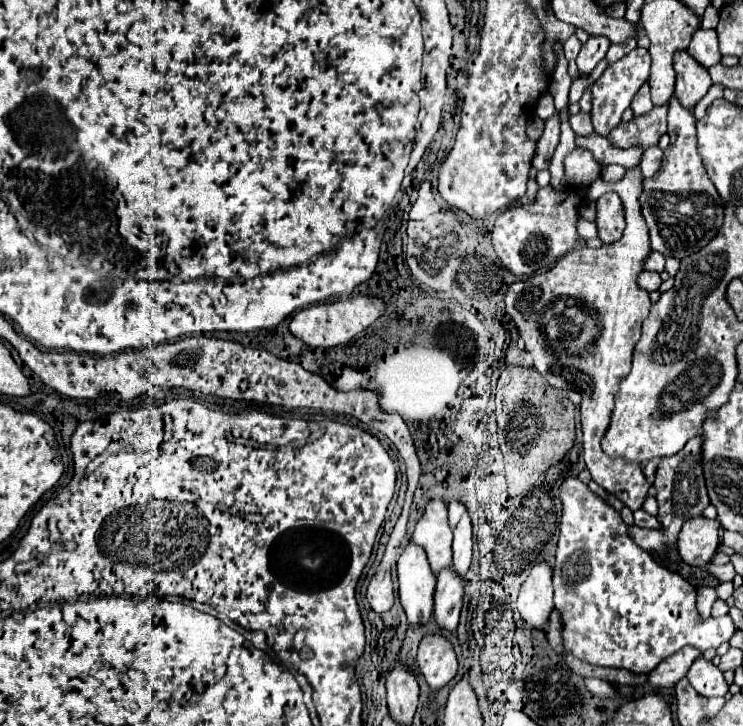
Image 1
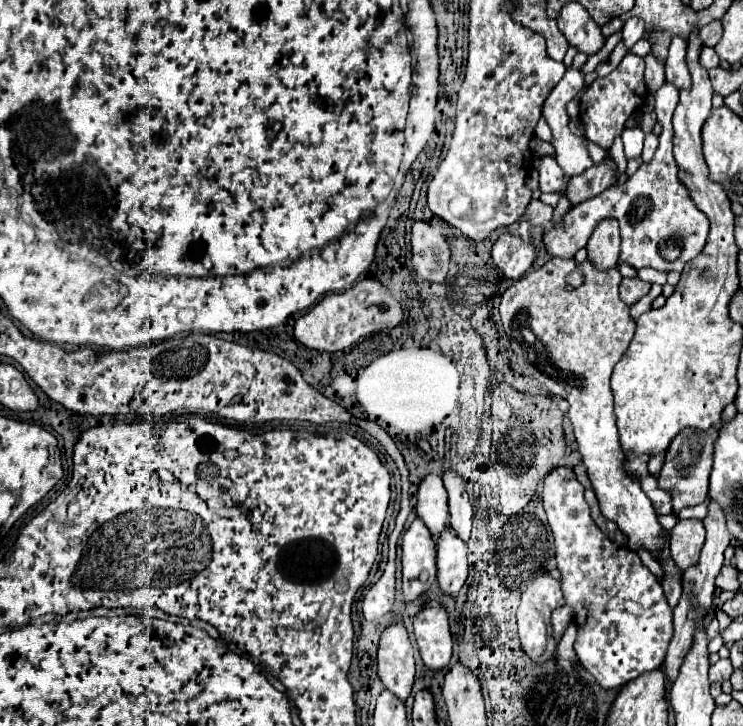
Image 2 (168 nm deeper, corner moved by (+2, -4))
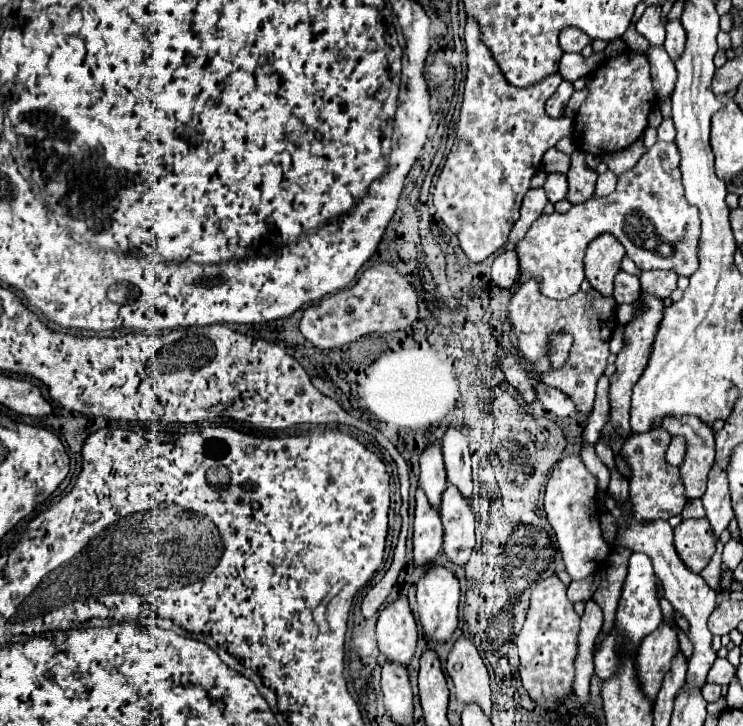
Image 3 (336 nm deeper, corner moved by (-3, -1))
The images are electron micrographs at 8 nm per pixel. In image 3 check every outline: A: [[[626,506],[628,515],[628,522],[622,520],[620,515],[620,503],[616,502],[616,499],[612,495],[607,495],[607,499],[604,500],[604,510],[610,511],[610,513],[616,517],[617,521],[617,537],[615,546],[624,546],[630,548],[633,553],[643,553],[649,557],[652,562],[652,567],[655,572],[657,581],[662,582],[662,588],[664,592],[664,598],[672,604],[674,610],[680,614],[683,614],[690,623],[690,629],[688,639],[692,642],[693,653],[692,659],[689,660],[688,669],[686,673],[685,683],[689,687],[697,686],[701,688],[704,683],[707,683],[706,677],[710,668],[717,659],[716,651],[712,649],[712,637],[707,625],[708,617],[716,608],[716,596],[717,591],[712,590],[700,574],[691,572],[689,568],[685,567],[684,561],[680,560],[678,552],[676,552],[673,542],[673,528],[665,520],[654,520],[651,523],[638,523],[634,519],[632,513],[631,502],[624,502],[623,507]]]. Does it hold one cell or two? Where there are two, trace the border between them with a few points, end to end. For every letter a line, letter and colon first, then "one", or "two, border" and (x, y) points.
A: one

